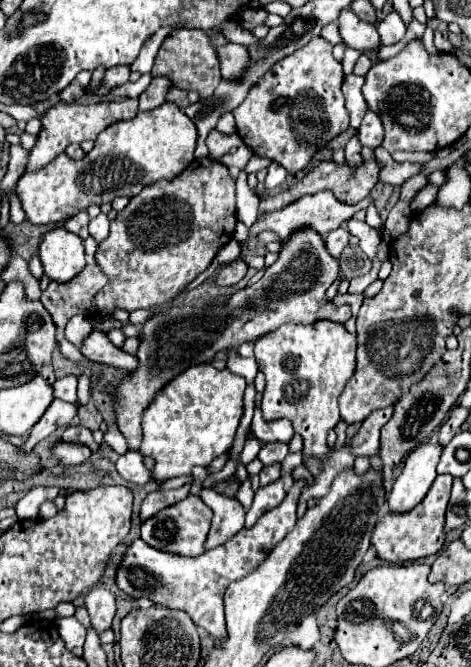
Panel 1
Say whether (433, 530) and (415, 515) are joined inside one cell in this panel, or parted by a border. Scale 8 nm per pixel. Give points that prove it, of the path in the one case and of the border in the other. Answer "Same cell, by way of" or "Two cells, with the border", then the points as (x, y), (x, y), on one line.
Same cell, by way of (423, 520)

